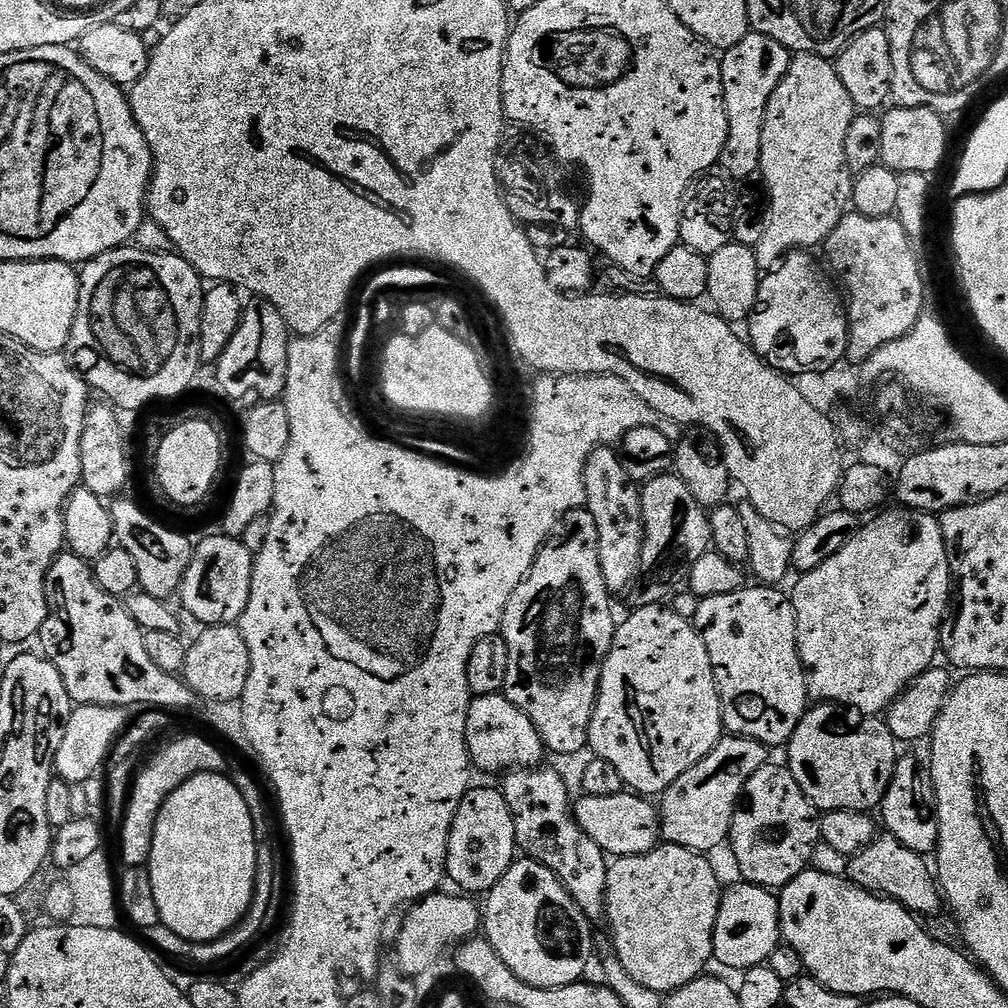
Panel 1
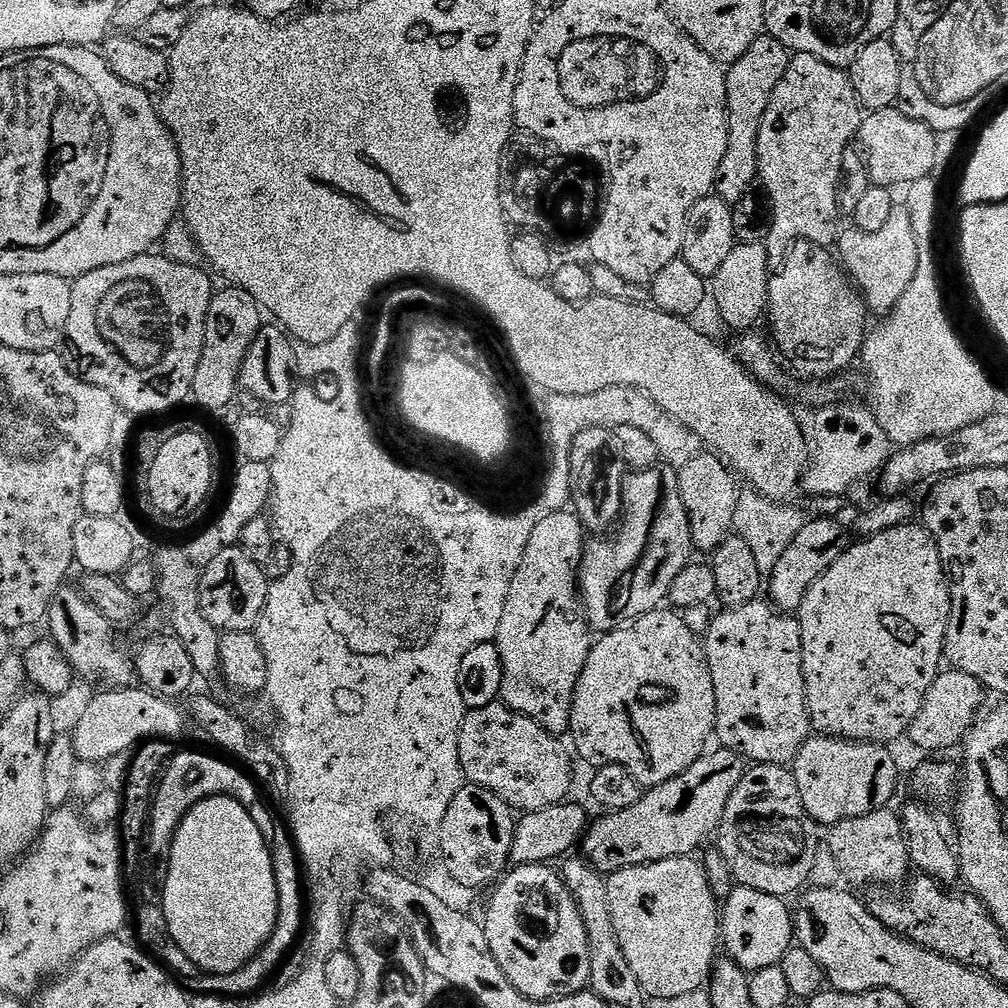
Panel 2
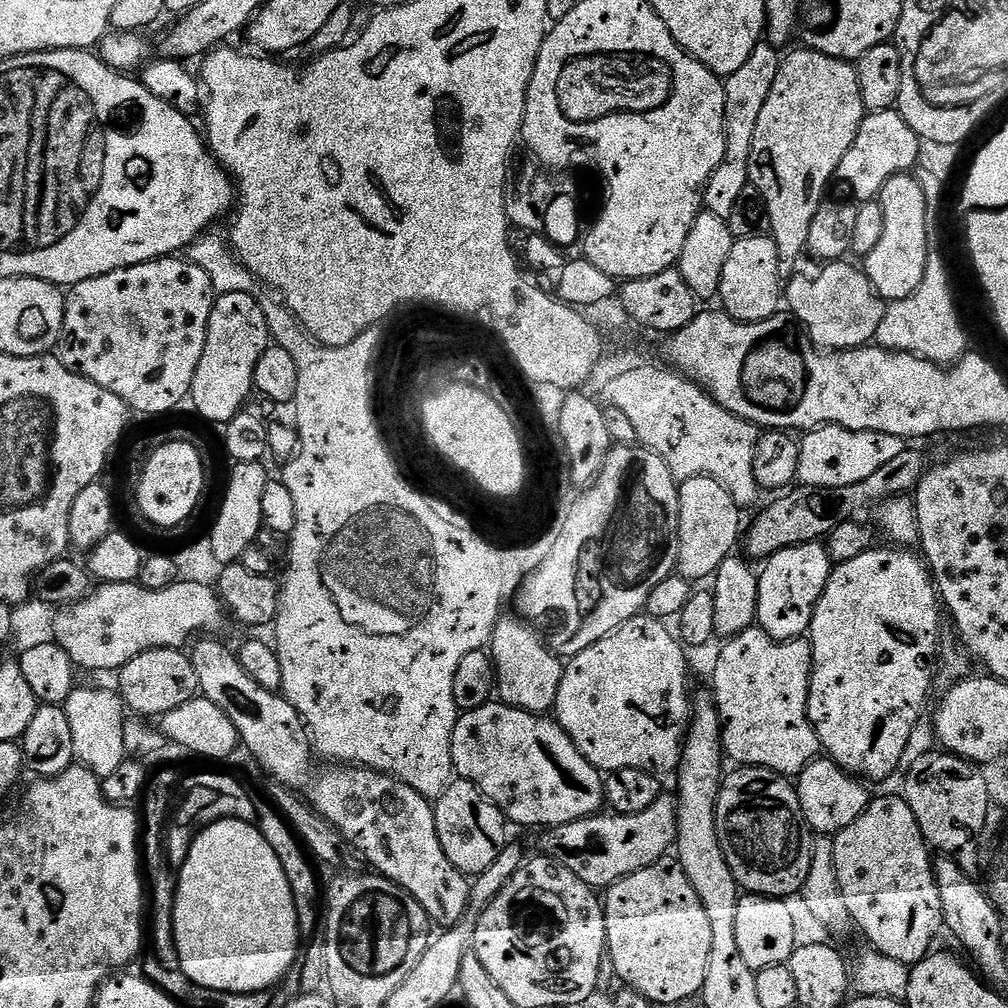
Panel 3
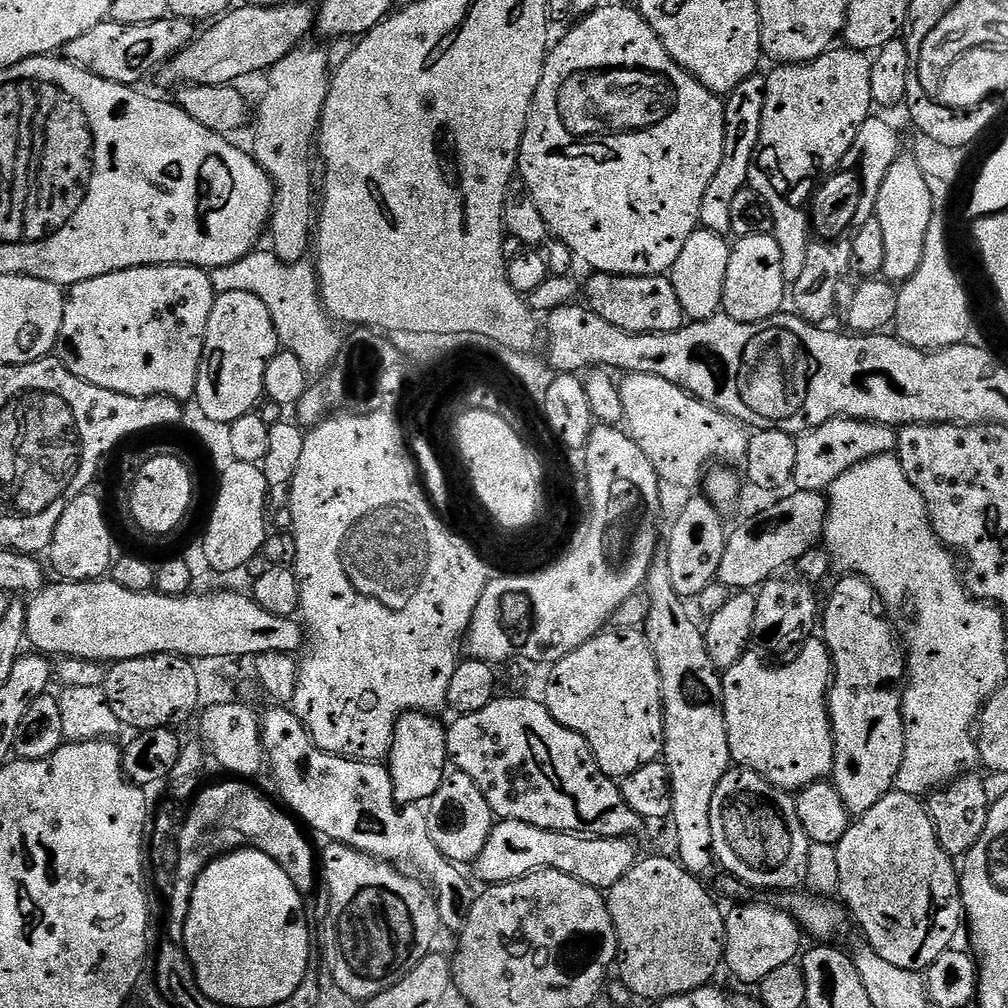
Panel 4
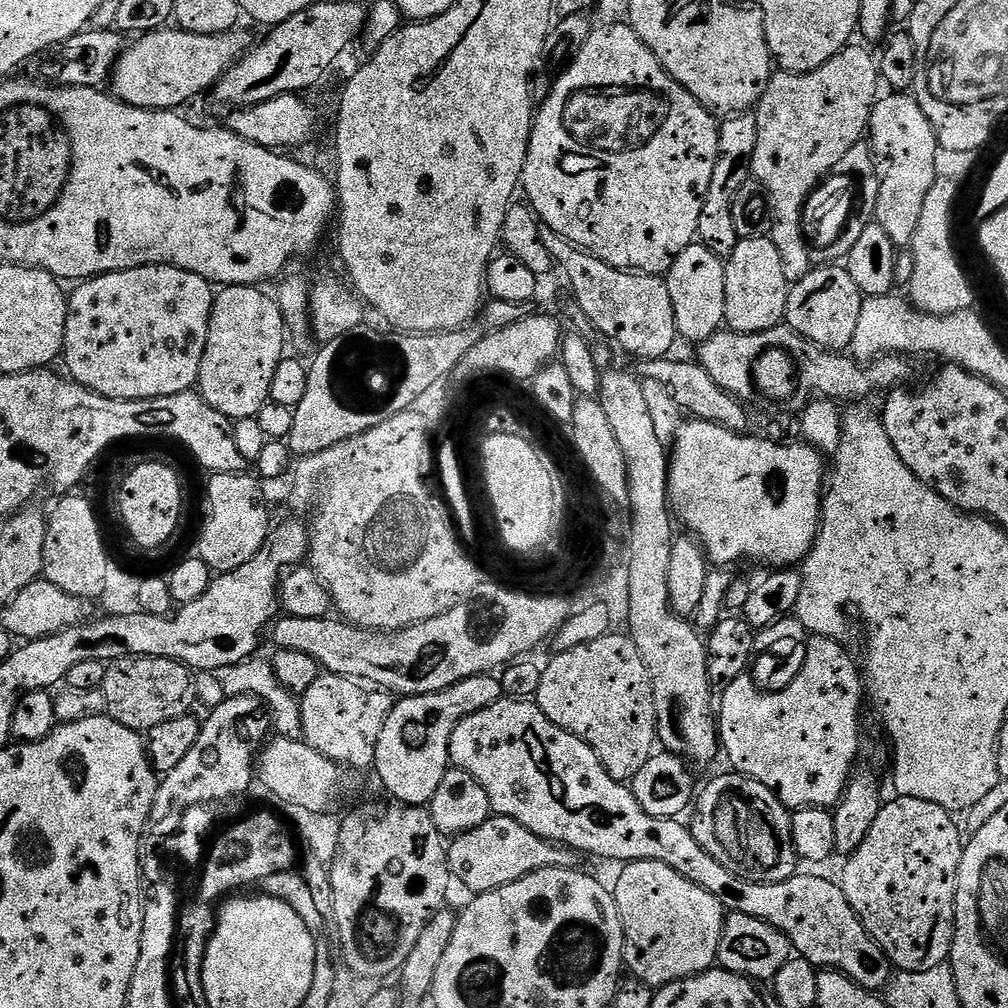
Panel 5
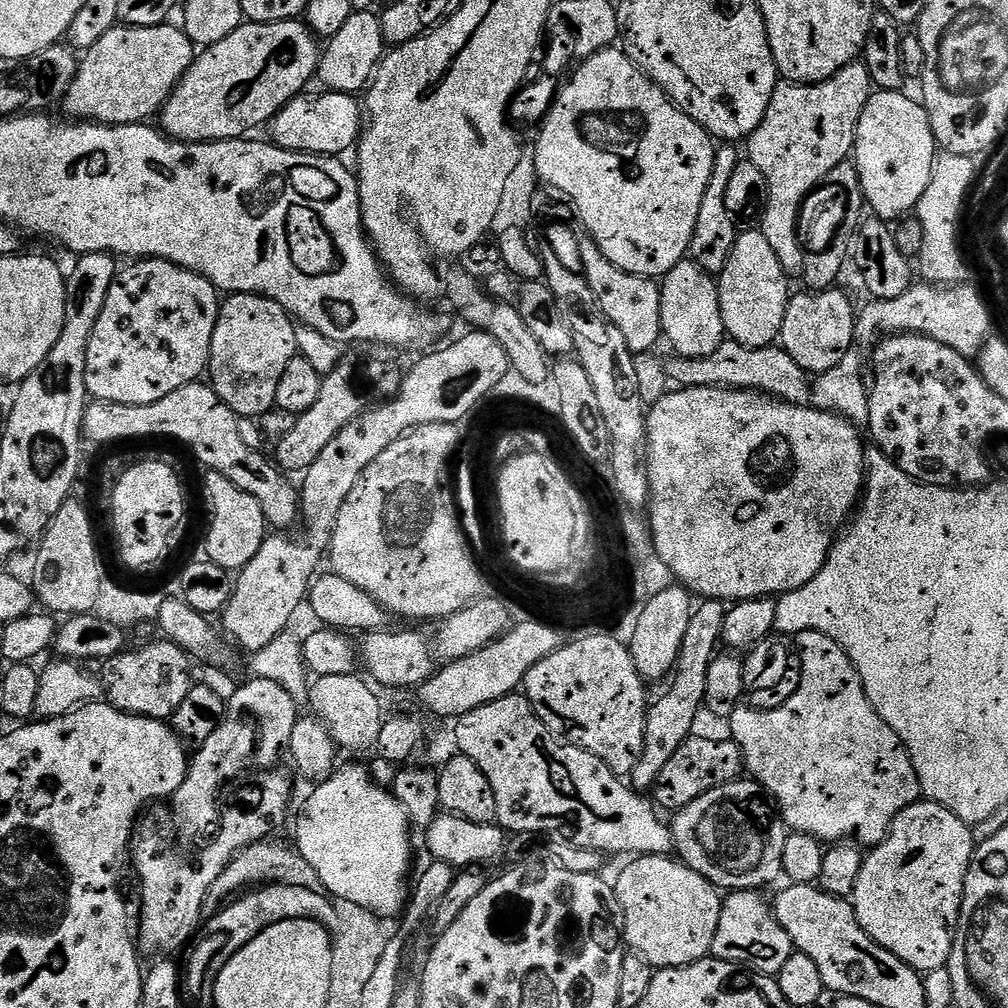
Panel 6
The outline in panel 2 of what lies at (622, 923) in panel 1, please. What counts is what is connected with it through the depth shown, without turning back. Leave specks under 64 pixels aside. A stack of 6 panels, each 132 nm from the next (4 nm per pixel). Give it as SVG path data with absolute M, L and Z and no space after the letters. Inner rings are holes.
M675 856L659 860L653 864L639 864L623 868L611 873L607 877L608 889L610 890L610 914L614 918L614 930L618 942L622 946L622 954L626 954L626 962L630 962L630 967L634 969L634 975L638 977L638 982L642 986L645 997L656 999L656 1002L663 1002L666 998L678 998L682 994L701 991L709 983L712 969L718 959L718 945L722 940L722 908L718 903L718 897L708 881L708 875L703 863L692 856Z

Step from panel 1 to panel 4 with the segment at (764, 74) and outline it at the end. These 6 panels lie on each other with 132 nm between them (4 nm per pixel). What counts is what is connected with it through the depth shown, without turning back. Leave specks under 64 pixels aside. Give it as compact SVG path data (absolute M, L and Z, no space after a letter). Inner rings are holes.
M757 74L746 78L746 82L738 82L732 92L727 93L724 100L724 145L722 146L722 162L718 170L706 186L706 195L702 197L700 211L700 227L714 234L727 237L732 231L730 226L730 205L738 190L749 187L748 175L750 162L758 147L758 134L762 130L762 106L766 94L766 79Z

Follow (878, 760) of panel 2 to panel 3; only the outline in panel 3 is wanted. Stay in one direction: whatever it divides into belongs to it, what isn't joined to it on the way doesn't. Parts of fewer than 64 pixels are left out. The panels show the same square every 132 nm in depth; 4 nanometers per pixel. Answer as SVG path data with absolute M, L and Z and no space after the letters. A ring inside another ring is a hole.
M817 758L806 765L800 771L794 787L800 799L805 822L813 833L824 838L835 837L836 833L846 830L846 826L858 819L870 803L869 785L827 758Z

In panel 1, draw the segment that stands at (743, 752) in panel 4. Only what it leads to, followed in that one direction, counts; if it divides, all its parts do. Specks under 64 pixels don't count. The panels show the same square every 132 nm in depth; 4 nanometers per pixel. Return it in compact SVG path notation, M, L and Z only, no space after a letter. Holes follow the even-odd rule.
M745 586L736 592L730 594L718 594L714 598L706 598L700 600L697 606L697 614L694 619L696 631L699 632L702 642L706 642L706 654L710 654L710 662L714 670L714 678L716 679L716 688L720 692L720 705L724 711L725 729L733 736L745 736L748 740L756 740L765 746L773 746L772 744L787 745L788 739L794 734L794 730L798 726L798 722L802 722L804 713L810 707L810 697L808 695L808 678L804 663L800 661L798 654L798 642L796 641L796 611L792 605L789 593L782 591L776 586Z

